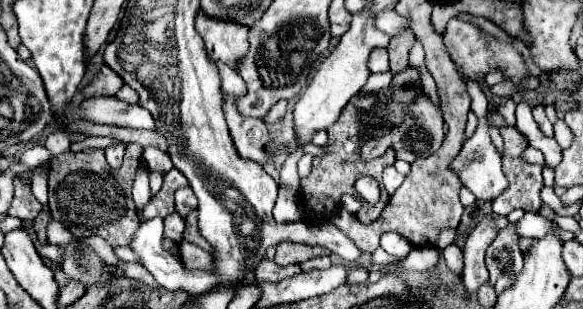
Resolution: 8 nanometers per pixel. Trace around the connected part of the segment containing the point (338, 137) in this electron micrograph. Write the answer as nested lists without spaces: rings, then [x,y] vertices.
[[[402,86],[402,88],[382,88],[376,94],[354,96],[346,104],[340,118],[328,128],[328,144],[324,146],[326,154],[322,158],[314,158],[310,176],[300,180],[300,192],[302,192],[300,202],[305,206],[306,216],[317,216],[316,214],[318,214],[318,217],[312,218],[318,218],[318,220],[330,218],[340,208],[342,194],[356,196],[354,182],[360,176],[370,176],[378,184],[382,184],[382,170],[384,170],[384,166],[394,164],[394,160],[396,160],[394,152],[388,150],[384,156],[380,156],[376,160],[362,162],[360,146],[374,136],[382,136],[392,126],[398,126],[402,122],[402,116],[406,114],[406,104],[410,104],[408,100],[412,100],[412,98],[414,98],[414,92],[410,92],[408,86]]]

